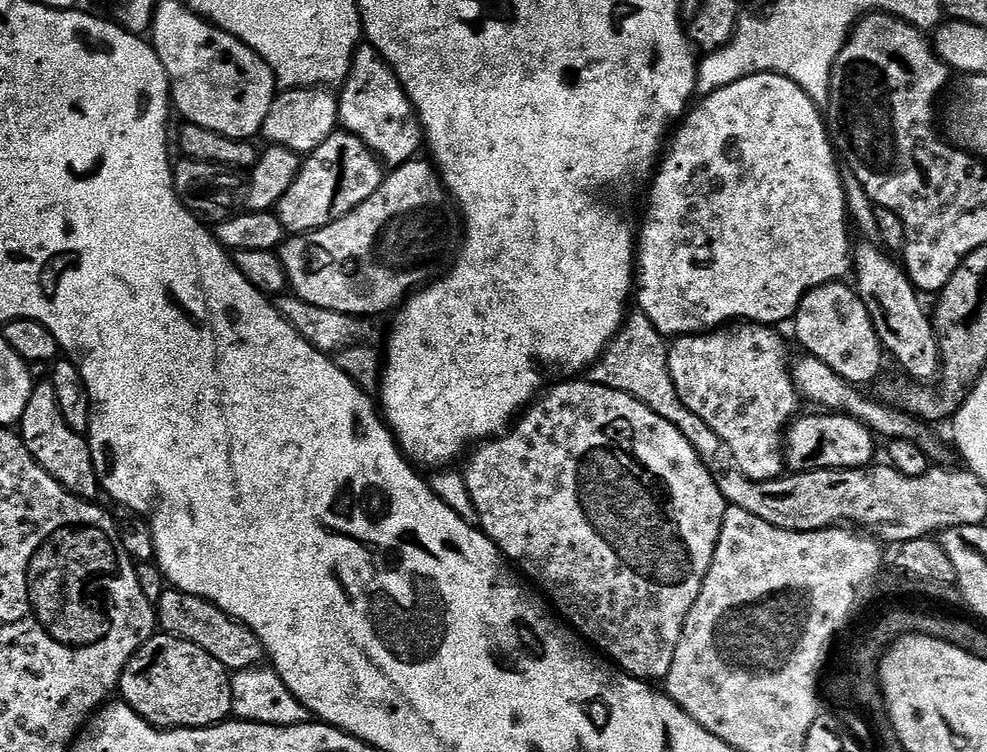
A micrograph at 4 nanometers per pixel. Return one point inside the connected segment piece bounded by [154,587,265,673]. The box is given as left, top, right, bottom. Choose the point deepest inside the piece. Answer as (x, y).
(189, 618)

